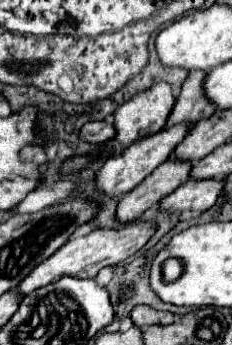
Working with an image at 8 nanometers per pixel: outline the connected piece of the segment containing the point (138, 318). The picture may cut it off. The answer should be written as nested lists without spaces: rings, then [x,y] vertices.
[[[136,306],[130,312],[130,318],[132,318],[134,326],[138,326],[138,328],[146,328],[146,326],[152,326],[152,324],[168,326],[168,324],[174,322],[174,314],[170,314],[170,312],[158,312],[158,310],[148,308],[148,306]]]

